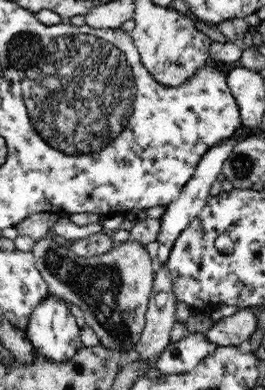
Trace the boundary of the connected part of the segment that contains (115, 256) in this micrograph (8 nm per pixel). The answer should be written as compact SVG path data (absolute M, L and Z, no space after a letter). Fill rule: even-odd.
M44 237L34 243L31 251L50 294L83 310L85 324L98 335L101 346L131 358L145 326L145 312L157 269L146 246L128 240L117 244L106 254L79 257L60 242Z

